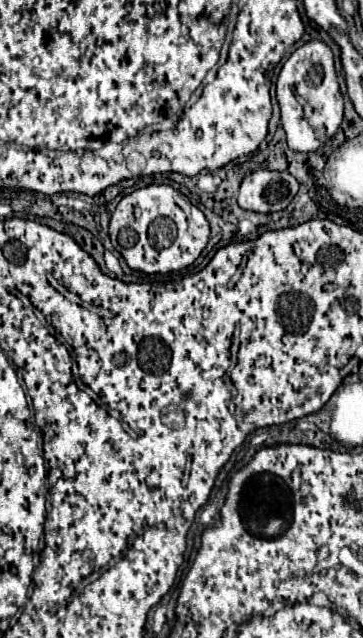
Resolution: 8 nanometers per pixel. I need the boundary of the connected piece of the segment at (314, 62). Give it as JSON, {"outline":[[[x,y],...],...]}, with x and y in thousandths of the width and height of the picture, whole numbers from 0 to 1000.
{"outline":[[[854,63],[832,69],[782,97],[760,125],[760,157],[777,176],[777,201],[804,235],[876,235],[926,210],[948,182],[948,154],[931,138],[915,78],[887,63]]]}

